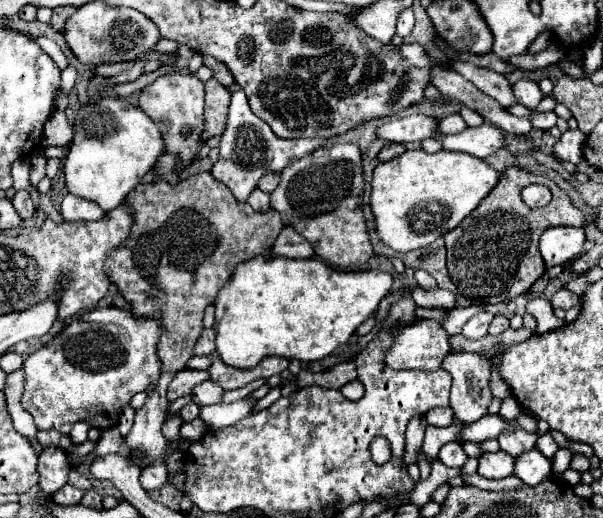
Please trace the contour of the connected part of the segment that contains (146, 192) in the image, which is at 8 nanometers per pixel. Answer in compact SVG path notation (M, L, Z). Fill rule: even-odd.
M198 172L194 176L188 176L186 180L178 184L168 184L164 180L156 180L152 184L138 184L128 196L126 202L134 210L134 226L130 232L128 242L118 248L116 252L110 252L108 256L108 274L110 280L118 286L120 294L132 304L132 312L138 316L152 316L164 322L166 326L166 336L158 344L158 356L162 362L162 374L160 380L154 388L154 392L146 398L142 410L136 410L134 426L130 434L124 438L124 444L128 446L130 460L144 470L156 460L164 460L166 470L168 471L168 482L174 485L180 492L184 492L184 454L180 450L170 450L168 440L162 434L162 424L168 418L168 398L166 390L174 376L186 368L188 360L194 356L194 346L196 340L200 338L200 332L204 330L202 326L202 314L204 308L214 302L216 294L220 288L230 280L234 268L250 258L256 256L268 256L270 248L278 236L278 232L284 228L280 216L276 210L268 212L256 212L252 210L250 204L240 204L234 200L232 192L224 184L212 178L210 172Z

